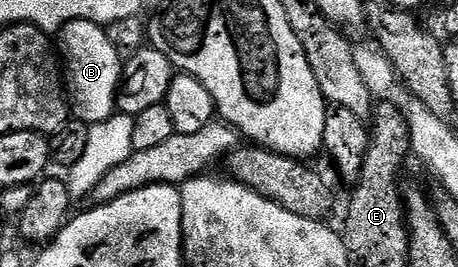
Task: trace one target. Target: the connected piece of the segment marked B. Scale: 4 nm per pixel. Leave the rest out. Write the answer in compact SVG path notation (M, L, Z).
M70 21L58 30L57 49L61 54L71 117L89 127L99 127L95 125L109 120L111 113L116 112L115 96L119 90L119 77L123 73L123 62L119 60L113 43L109 43L106 28L96 21Z

